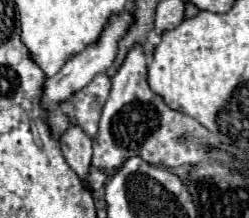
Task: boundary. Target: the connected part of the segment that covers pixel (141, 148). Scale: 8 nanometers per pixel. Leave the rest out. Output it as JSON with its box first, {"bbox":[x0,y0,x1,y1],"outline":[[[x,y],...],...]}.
{"bbox":[91,46,231,172],"outline":[[[133,46],[119,72],[113,76],[109,100],[103,106],[99,130],[93,138],[91,168],[105,172],[117,170],[127,158],[139,156],[149,164],[175,168],[181,164],[197,164],[201,160],[231,162],[231,156],[211,144],[209,132],[183,112],[171,110],[159,94],[147,84],[147,62],[141,46]]]}

